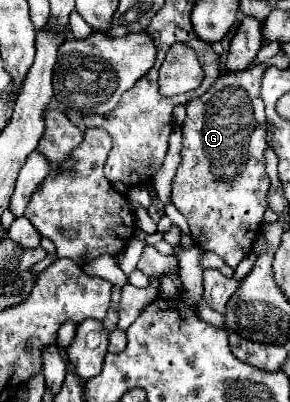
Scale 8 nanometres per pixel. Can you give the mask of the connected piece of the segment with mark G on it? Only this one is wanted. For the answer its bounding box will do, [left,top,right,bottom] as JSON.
[171,65,267,267]

